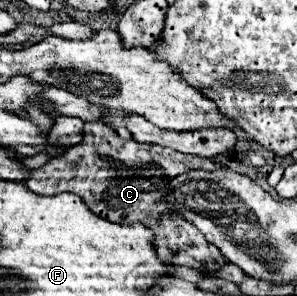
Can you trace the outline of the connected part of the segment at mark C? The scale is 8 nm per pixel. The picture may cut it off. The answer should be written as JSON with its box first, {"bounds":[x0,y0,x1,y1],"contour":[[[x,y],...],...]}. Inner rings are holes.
{"bounds":[23,120,227,270],"contour":[[[93,120],[85,122],[81,144],[69,146],[61,156],[55,156],[45,166],[31,170],[23,184],[31,192],[43,196],[53,196],[59,192],[79,194],[91,212],[117,224],[145,224],[155,234],[153,244],[159,260],[167,264],[217,270],[227,262],[225,256],[213,244],[209,244],[193,224],[185,222],[177,214],[171,214],[171,208],[161,202],[167,180],[191,168],[213,170],[215,164],[209,158],[181,154],[173,148],[159,148],[159,152],[151,152],[145,144],[123,140],[113,128]]]}

